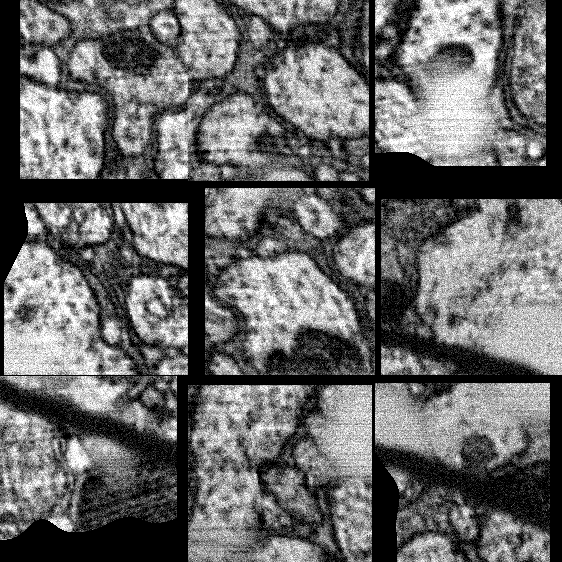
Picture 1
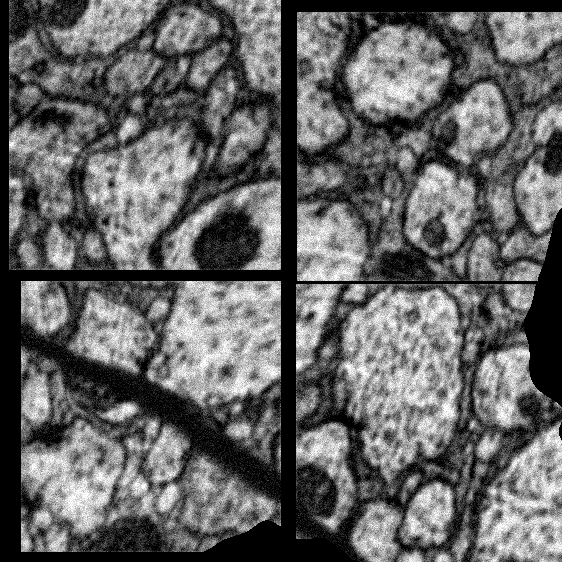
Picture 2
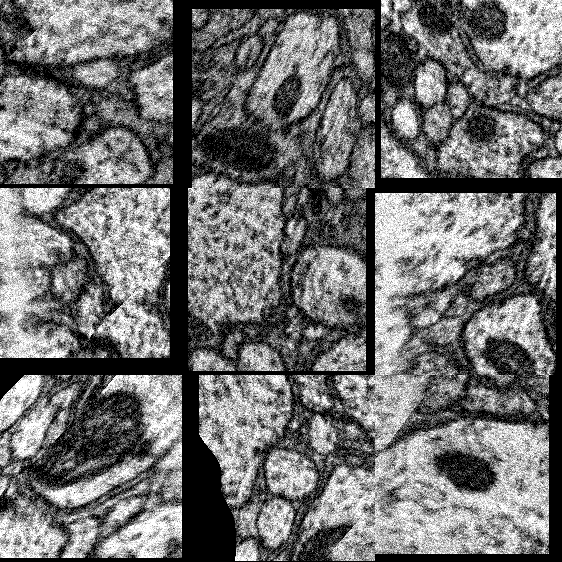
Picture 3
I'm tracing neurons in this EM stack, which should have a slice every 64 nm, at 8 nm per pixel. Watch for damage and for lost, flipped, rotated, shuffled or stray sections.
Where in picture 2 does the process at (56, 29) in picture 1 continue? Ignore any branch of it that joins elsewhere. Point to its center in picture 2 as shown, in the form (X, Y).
(131, 74)

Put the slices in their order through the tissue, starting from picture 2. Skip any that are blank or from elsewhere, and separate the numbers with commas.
2, 3, 1

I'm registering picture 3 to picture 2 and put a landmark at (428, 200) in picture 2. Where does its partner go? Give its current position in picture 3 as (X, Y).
(286, 55)

